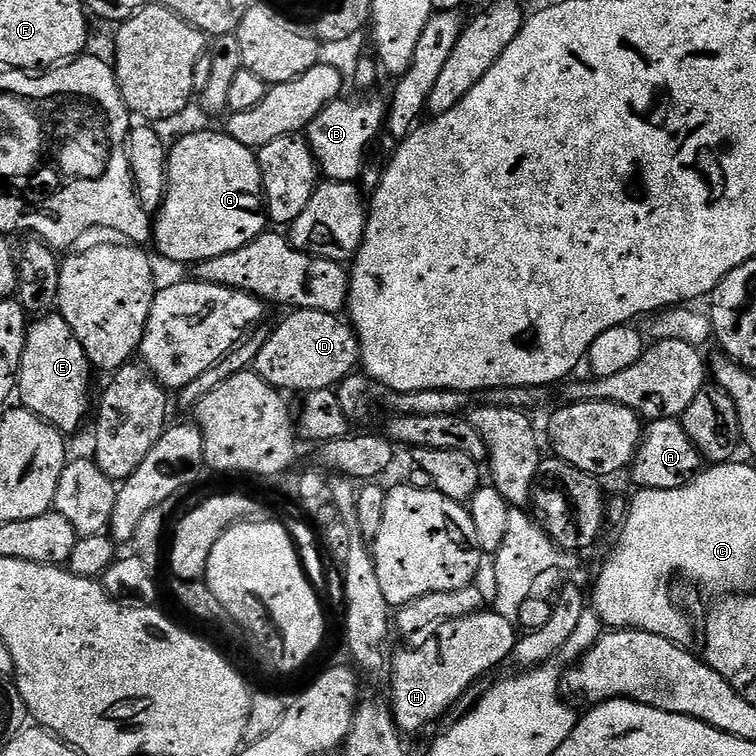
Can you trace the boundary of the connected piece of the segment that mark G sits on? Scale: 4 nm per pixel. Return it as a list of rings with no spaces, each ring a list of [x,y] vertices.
[[[227,131],[188,132],[168,149],[168,189],[159,212],[154,216],[154,245],[168,260],[176,264],[195,266],[202,260],[218,258],[218,254],[230,254],[254,238],[258,238],[269,227],[264,207],[264,183],[257,153],[251,148],[234,142]]]

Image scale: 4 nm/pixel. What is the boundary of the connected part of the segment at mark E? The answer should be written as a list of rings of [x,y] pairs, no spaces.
[[[45,314],[29,323],[22,366],[16,379],[18,400],[23,407],[53,424],[62,434],[76,432],[88,416],[88,407],[94,404],[92,375],[94,369],[86,350],[82,350],[82,342],[78,342],[66,318]]]

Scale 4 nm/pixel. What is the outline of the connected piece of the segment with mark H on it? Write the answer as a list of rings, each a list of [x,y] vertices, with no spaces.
[[[481,610],[444,621],[432,635],[423,641],[421,648],[398,653],[390,664],[392,714],[404,734],[420,732],[439,716],[446,715],[471,690],[475,680],[507,661],[518,639],[518,628],[493,610]]]

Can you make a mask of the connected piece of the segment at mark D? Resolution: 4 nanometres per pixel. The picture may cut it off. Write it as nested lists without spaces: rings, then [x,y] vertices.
[[[297,308],[287,314],[289,316],[276,329],[273,327],[269,331],[266,346],[258,350],[254,365],[254,371],[271,388],[299,394],[335,389],[337,384],[357,371],[360,364],[360,339],[343,315],[305,308]]]

